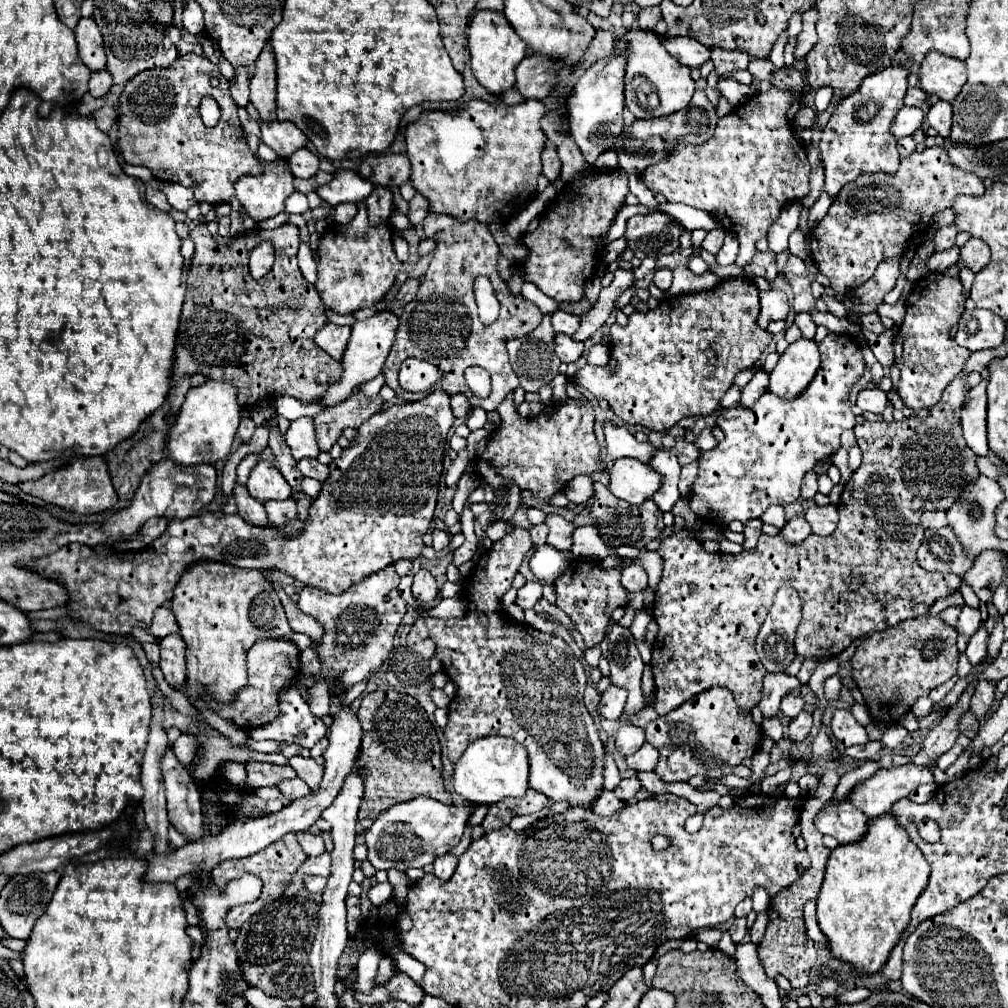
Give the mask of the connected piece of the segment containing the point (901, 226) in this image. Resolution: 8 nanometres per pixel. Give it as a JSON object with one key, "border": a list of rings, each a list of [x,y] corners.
{"border":[[[932,146],[904,158],[896,174],[862,174],[842,188],[828,214],[808,234],[812,258],[836,294],[864,284],[886,258],[900,258],[908,240],[928,230],[932,214],[946,210],[956,194],[980,196],[984,182],[948,164],[944,146]]]}

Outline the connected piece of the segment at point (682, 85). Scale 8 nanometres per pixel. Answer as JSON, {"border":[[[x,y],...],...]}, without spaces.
{"border":[[[630,28],[628,30],[630,60],[626,66],[626,108],[636,118],[660,118],[684,108],[694,94],[694,80],[690,68],[680,64],[668,50],[658,42],[650,30]]]}

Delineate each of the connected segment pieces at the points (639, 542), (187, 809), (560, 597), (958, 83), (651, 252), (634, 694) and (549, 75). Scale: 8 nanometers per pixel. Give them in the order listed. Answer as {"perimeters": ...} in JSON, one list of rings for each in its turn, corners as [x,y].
{"perimeters":[[[[594,482],[594,496],[590,498],[590,506],[588,506],[588,516],[594,520],[594,526],[598,528],[600,536],[604,536],[610,544],[628,544],[628,546],[636,546],[642,548],[646,546],[650,540],[654,540],[660,530],[664,528],[662,522],[662,510],[654,504],[654,500],[644,500],[642,504],[634,506],[634,504],[626,504],[626,500],[618,500],[614,494],[608,492],[608,488],[600,482]]],[[[172,746],[162,754],[160,760],[162,778],[166,786],[168,800],[168,818],[188,840],[198,840],[204,836],[202,822],[202,802],[200,788],[188,774],[186,766],[178,764],[178,758],[172,752]]],[[[622,558],[622,562],[614,568],[604,568],[600,562],[572,562],[568,570],[554,582],[556,604],[572,618],[588,648],[596,646],[604,638],[614,608],[622,606],[628,600],[626,588],[622,588],[620,582],[624,562],[626,560]]],[[[934,50],[922,60],[918,78],[924,92],[952,102],[966,82],[966,66],[962,60],[948,58]]],[[[662,212],[632,216],[626,224],[624,236],[628,240],[628,248],[640,260],[670,254],[680,248],[680,226]]],[[[626,638],[614,640],[614,646],[606,648],[606,658],[610,662],[610,680],[616,686],[628,690],[626,714],[634,714],[642,708],[642,658],[636,646],[626,646]]],[[[526,56],[516,68],[514,88],[524,98],[544,100],[550,94],[550,90],[554,88],[556,68],[558,68],[556,62],[546,60],[542,56]]]]}

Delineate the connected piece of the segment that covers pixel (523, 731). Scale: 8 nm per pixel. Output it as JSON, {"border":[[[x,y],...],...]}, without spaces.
{"border":[[[516,528],[502,540],[494,542],[492,548],[480,556],[478,568],[464,580],[462,596],[468,600],[468,612],[462,618],[450,620],[418,618],[410,628],[406,642],[412,644],[420,640],[434,640],[434,656],[442,662],[444,674],[458,686],[454,702],[448,708],[450,716],[444,728],[448,758],[452,762],[456,762],[462,756],[470,742],[482,736],[510,736],[516,742],[520,742],[528,752],[530,788],[546,794],[552,802],[568,800],[570,806],[590,808],[592,800],[602,790],[604,746],[598,738],[598,730],[592,722],[592,716],[582,702],[582,692],[586,688],[584,666],[558,634],[540,632],[528,624],[508,620],[502,614],[502,596],[512,586],[522,558],[530,548],[532,540],[526,528]]]}

